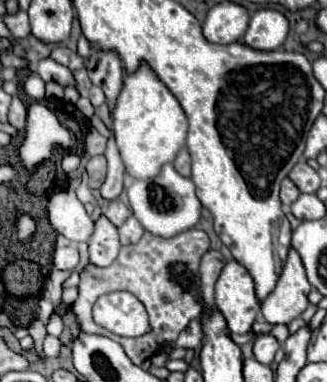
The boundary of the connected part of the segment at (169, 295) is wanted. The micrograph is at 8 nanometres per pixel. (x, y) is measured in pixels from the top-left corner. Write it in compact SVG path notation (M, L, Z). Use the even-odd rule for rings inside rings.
M190 229L190 231L184 231L184 233L178 233L170 239L164 239L164 237L158 237L158 235L152 235L152 233L144 233L142 239L134 245L126 245L120 249L120 255L118 259L106 267L106 269L98 269L94 265L88 265L88 269L82 273L82 279L80 279L80 295L74 303L74 313L80 321L80 329L86 331L86 333L96 333L96 335L104 335L104 337L110 337L114 341L118 341L126 355L130 357L130 361L134 365L142 365L142 361L154 357L158 351L162 351L164 343L168 341L174 341L186 327L192 319L200 317L200 309L202 309L202 303L200 303L200 291L196 287L190 287L188 291L182 291L178 285L174 285L174 281L170 279L170 273L168 273L168 267L172 263L186 263L188 267L188 273L196 273L198 271L198 263L200 263L200 257L210 249L210 239L204 231L200 229ZM112 291L130 291L134 293L148 311L158 311L150 315L150 333L142 335L142 337L136 337L136 339L126 339L126 337L116 337L114 333L110 333L108 329L100 327L94 323L92 319L92 305L96 303L96 299L100 295L106 295L106 293L112 293Z

